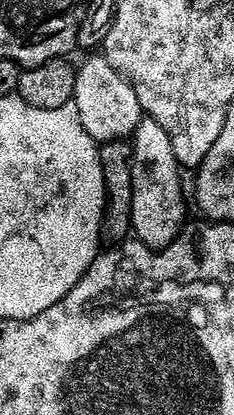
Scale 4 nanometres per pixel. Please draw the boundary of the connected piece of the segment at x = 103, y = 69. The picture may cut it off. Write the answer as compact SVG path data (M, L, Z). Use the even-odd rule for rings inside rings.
M101 54L89 56L81 65L76 65L71 103L79 114L79 122L83 122L83 130L87 130L89 137L98 142L131 137L143 115L135 90Z

